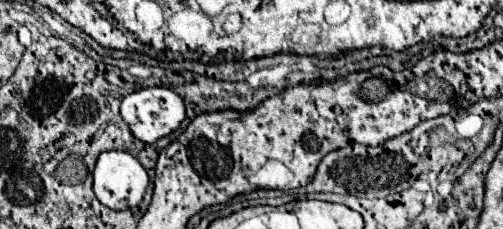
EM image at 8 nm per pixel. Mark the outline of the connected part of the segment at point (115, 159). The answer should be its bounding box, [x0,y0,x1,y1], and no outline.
[93,150,149,211]

